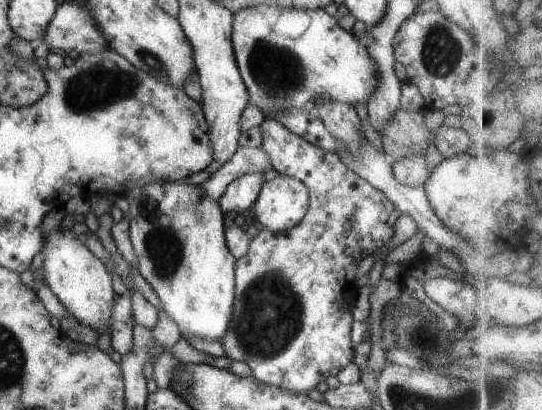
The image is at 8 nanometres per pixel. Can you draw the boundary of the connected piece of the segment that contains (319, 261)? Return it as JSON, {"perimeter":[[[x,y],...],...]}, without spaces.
{"perimeter":[[[266,118],[260,125],[262,132],[262,147],[267,151],[271,161],[271,167],[276,169],[280,175],[292,176],[301,181],[309,189],[309,206],[306,215],[289,230],[273,232],[263,228],[255,235],[249,243],[249,250],[244,257],[236,260],[235,269],[235,300],[233,314],[230,321],[231,326],[227,327],[219,341],[224,347],[227,357],[234,361],[244,361],[252,370],[252,375],[262,383],[281,387],[293,394],[306,394],[314,389],[320,381],[326,381],[330,376],[336,376],[341,369],[352,362],[354,355],[353,341],[351,340],[351,325],[353,317],[351,314],[352,305],[355,303],[357,289],[356,284],[346,280],[346,271],[356,271],[360,259],[364,259],[371,253],[382,250],[391,239],[394,233],[395,221],[402,215],[401,211],[380,191],[372,187],[365,179],[356,175],[339,157],[336,152],[324,151],[321,147],[311,144],[303,137],[292,133],[286,126],[276,120]]]}

